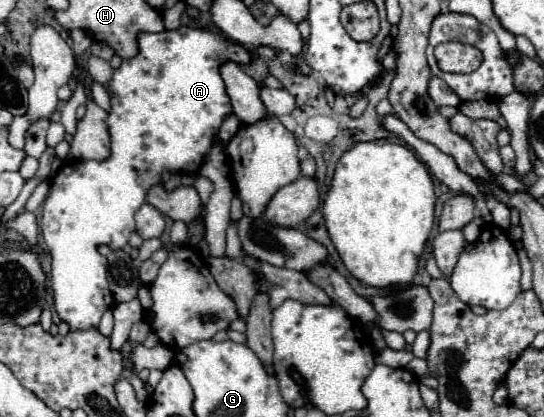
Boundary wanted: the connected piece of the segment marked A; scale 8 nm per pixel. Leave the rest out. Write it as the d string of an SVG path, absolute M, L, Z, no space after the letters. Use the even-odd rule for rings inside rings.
M181 25L173 31L165 29L161 33L139 33L137 43L137 57L123 59L121 67L113 71L111 81L105 83L111 101L111 111L107 115L111 155L103 161L65 163L53 177L49 195L43 203L41 233L53 257L51 289L55 311L69 323L71 331L97 327L101 315L115 303L107 285L107 257L103 257L97 247L109 245L117 251L127 245L129 235L135 231L133 217L137 209L145 203L149 189L163 183L161 175L165 171L197 173L201 169L221 123L231 115L231 99L227 97L219 67L227 61L235 61L239 65L251 63L251 53L245 47L235 45L215 29Z

